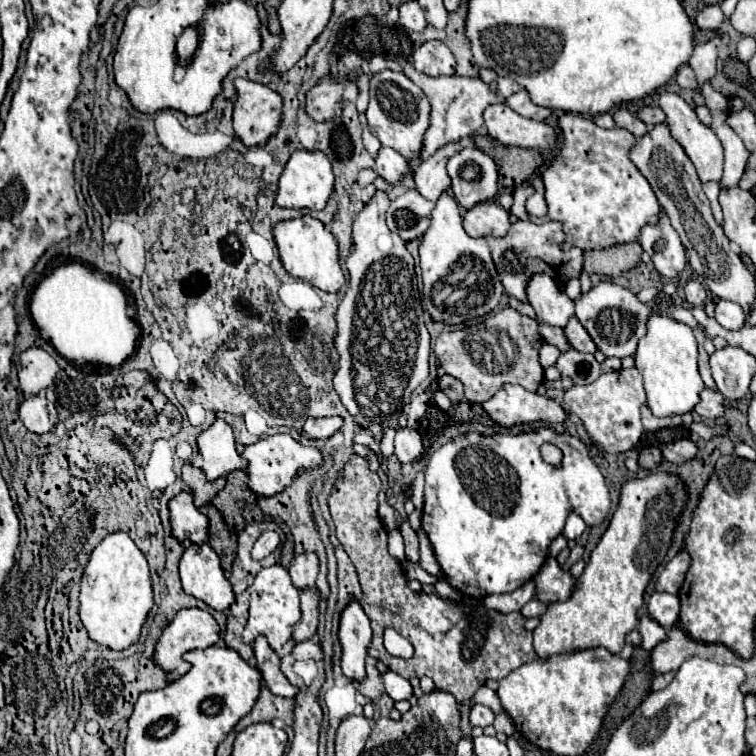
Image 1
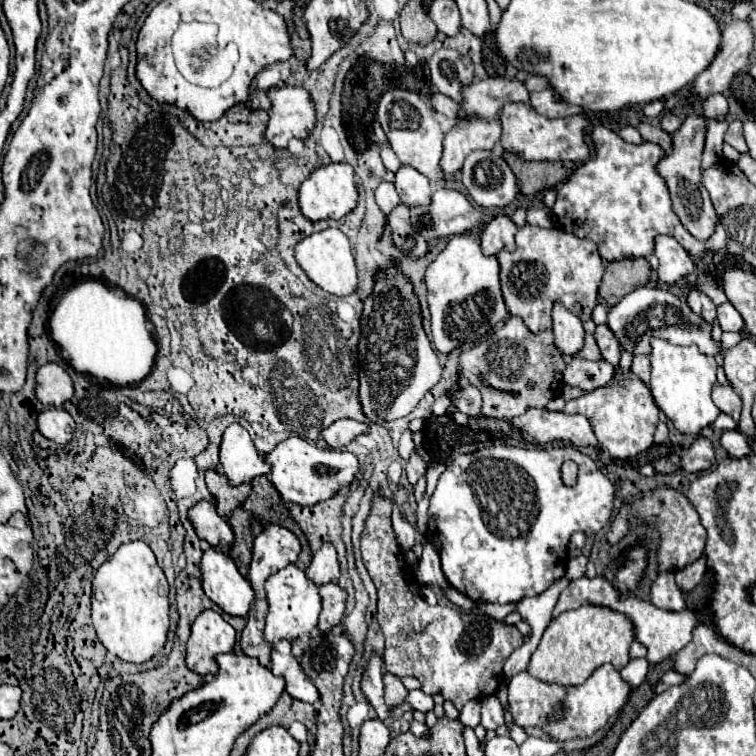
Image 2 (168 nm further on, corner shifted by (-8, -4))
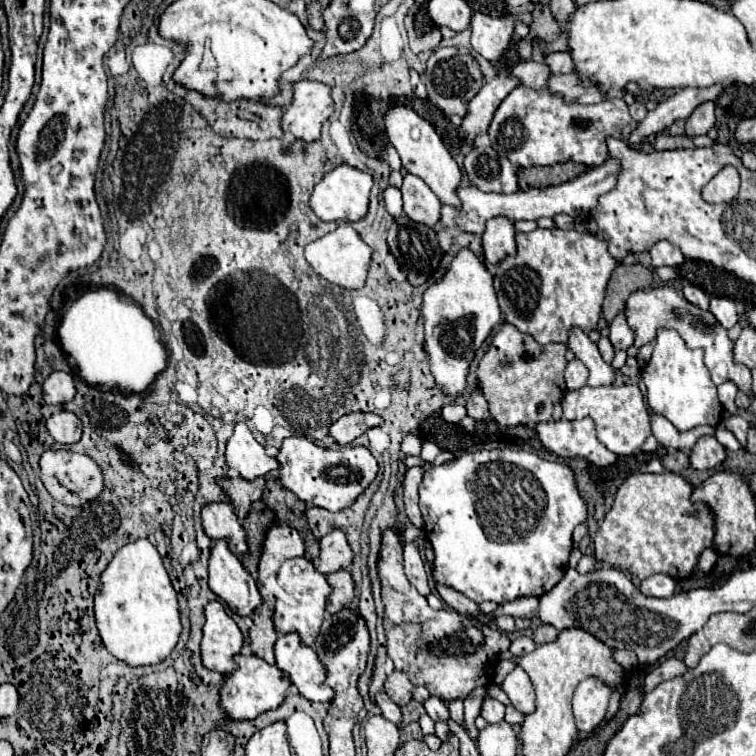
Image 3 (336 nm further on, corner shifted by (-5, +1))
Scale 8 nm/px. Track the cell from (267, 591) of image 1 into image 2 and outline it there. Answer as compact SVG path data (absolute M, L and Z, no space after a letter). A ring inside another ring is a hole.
M288 565L266 581L266 595L268 595L270 611L266 615L264 640L275 644L280 639L288 639L292 643L292 655L300 659L302 653L310 645L312 633L316 631L316 625L318 625L318 615L322 611L322 599L318 595L318 585L306 579L302 569L298 569L296 565Z

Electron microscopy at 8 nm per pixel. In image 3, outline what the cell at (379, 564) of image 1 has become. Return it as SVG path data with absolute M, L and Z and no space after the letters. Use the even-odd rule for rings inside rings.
M385 530L381 536L377 570L385 604L383 628L387 636L387 654L395 670L405 672L415 686L423 684L431 696L445 702L467 698L477 688L477 678L491 678L499 654L509 650L511 640L501 630L485 626L475 616L457 614L449 608L433 610L403 572L403 546L395 530Z

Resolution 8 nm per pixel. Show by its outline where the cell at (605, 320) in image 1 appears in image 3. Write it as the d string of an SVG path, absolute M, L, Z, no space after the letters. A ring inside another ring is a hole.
M663 286L663 288L645 288L645 290L637 290L627 298L625 310L623 310L625 318L627 318L627 326L633 330L635 334L635 348L641 348L647 342L653 342L655 338L655 330L657 328L673 328L679 332L679 336L685 340L685 344L689 348L703 348L705 352L705 366L711 372L711 380L719 386L727 380L735 382L737 388L745 394L749 394L751 388L751 370L743 368L743 364L735 364L733 362L733 342L727 336L727 330L715 320L715 316L711 312L703 312L701 308L695 308L691 302L687 302L681 294L677 294L677 290L673 290L671 286Z

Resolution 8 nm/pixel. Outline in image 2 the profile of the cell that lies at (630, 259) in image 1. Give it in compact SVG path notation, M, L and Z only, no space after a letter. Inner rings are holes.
M622 259L606 263L606 273L600 285L600 297L612 307L624 295L650 281L650 265L646 259Z

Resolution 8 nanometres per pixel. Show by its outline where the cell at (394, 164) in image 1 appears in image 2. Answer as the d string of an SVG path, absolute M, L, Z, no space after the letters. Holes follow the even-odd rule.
M402 165L400 171L396 173L396 183L394 185L396 185L400 201L404 205L408 205L408 207L430 205L430 197L434 193L434 187L428 181L428 177L424 177L416 169Z

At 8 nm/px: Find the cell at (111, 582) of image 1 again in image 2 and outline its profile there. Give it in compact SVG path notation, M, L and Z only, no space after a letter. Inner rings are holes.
M130 541L98 569L92 583L92 623L100 643L128 663L146 663L164 649L170 629L168 581L144 541Z

